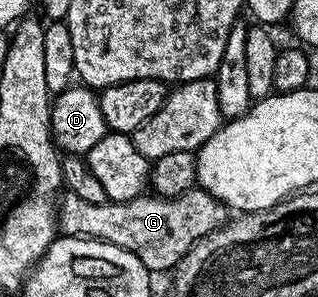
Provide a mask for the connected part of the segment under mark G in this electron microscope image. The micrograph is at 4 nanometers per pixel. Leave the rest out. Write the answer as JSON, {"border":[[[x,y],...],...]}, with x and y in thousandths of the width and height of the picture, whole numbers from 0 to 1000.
{"border":[[[626,633],[544,667],[443,660],[406,680],[336,677],[321,687],[283,687],[283,673],[258,673],[258,660],[214,646],[182,680],[182,774],[192,791],[305,801],[314,815],[358,822],[434,862],[469,916],[538,912],[588,862],[597,832],[701,761],[720,734],[720,697]]]}

